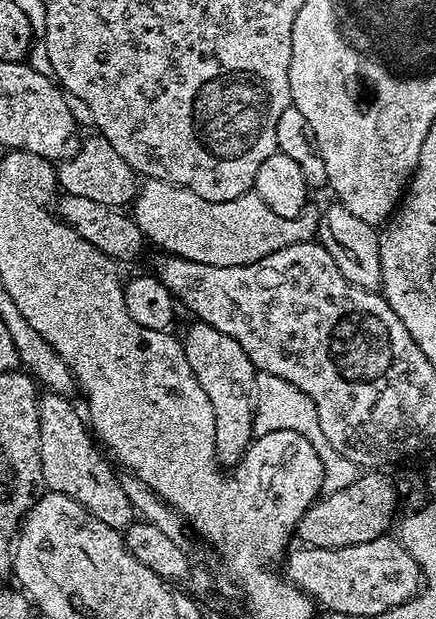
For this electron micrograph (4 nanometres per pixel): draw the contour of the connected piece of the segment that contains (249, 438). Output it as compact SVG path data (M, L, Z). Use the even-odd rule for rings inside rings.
M197 320L195 324L182 337L186 363L190 363L198 387L202 387L206 399L210 399L210 407L214 407L216 463L221 467L234 467L244 458L254 440L252 388L256 385L258 370L233 337L225 337L222 331L205 321Z

